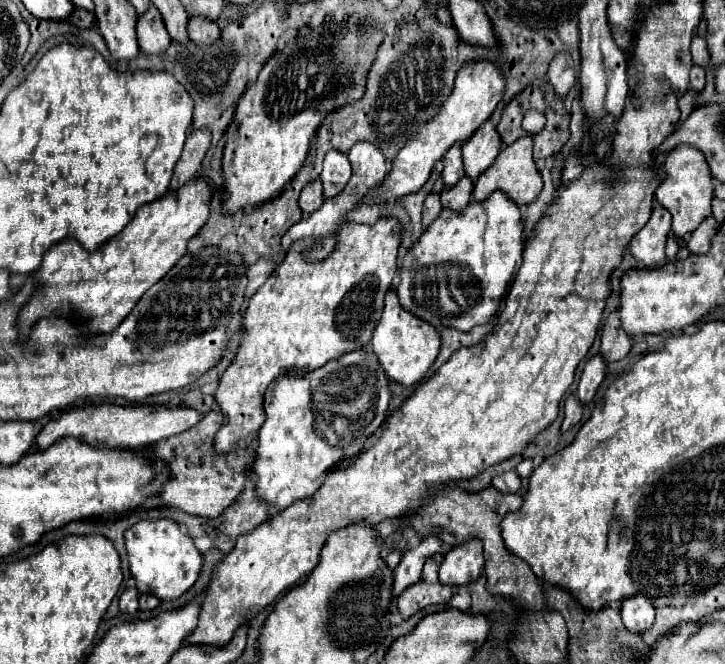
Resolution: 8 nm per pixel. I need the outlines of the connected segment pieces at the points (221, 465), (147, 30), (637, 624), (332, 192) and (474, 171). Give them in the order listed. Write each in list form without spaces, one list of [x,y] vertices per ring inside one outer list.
[[[214,407],[192,429],[186,429],[184,433],[174,435],[168,441],[160,441],[156,443],[156,449],[152,449],[152,453],[164,459],[174,473],[174,477],[168,479],[168,483],[164,483],[160,493],[166,507],[180,509],[200,517],[220,517],[224,509],[228,509],[242,495],[246,483],[246,471],[254,463],[256,451],[248,447],[248,449],[218,453],[214,449],[214,435],[222,427],[222,421],[224,415],[220,415],[220,409]]]
[[[150,3],[150,7],[146,9],[146,13],[142,13],[138,17],[136,23],[136,35],[138,35],[138,45],[142,51],[146,51],[148,55],[152,53],[162,53],[164,49],[168,49],[170,45],[170,35],[166,31],[164,19],[158,13],[158,9]]]
[[[642,593],[624,599],[620,613],[622,613],[622,621],[626,629],[632,633],[644,633],[654,623],[654,605],[650,597]]]
[[[336,149],[328,151],[324,157],[324,169],[320,179],[324,183],[324,199],[336,197],[350,179],[350,161],[346,153],[340,153]]]
[[[486,121],[468,141],[462,143],[466,175],[476,181],[478,175],[496,161],[500,151],[502,139],[496,131],[496,125],[492,121]]]

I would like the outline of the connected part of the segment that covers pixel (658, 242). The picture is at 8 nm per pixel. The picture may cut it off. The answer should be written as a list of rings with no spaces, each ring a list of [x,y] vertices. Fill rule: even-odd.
[[[656,205],[648,223],[630,241],[630,253],[644,267],[660,267],[666,263],[666,239],[670,235],[672,215],[662,205]]]

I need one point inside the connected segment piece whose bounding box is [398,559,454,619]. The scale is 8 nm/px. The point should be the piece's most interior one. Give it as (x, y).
(428, 590)

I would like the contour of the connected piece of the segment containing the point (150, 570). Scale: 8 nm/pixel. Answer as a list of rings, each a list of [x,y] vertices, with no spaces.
[[[172,519],[140,521],[132,525],[124,535],[130,573],[136,579],[140,593],[156,595],[160,601],[174,601],[186,593],[198,579],[202,567],[202,555],[194,547],[190,535],[184,535]]]

